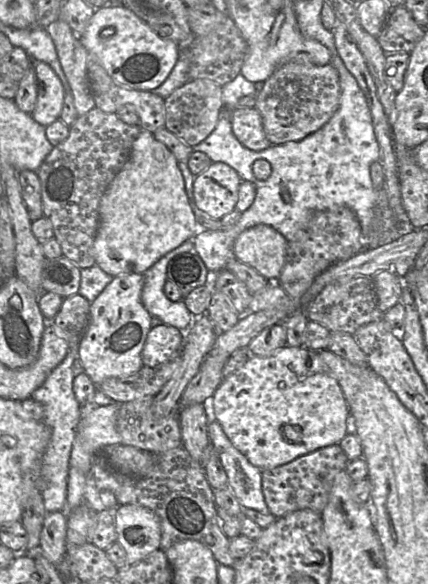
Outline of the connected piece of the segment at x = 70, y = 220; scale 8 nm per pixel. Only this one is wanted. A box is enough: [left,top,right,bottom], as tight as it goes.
[36,107,141,269]

